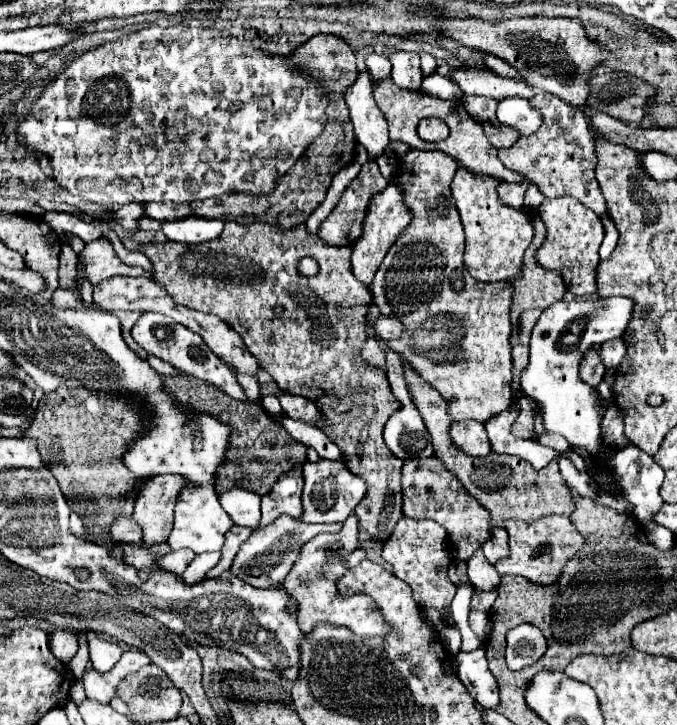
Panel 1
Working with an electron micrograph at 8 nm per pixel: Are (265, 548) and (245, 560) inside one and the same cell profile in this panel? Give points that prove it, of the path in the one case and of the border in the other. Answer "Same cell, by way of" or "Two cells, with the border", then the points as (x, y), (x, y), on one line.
Same cell, by way of (248, 553)

